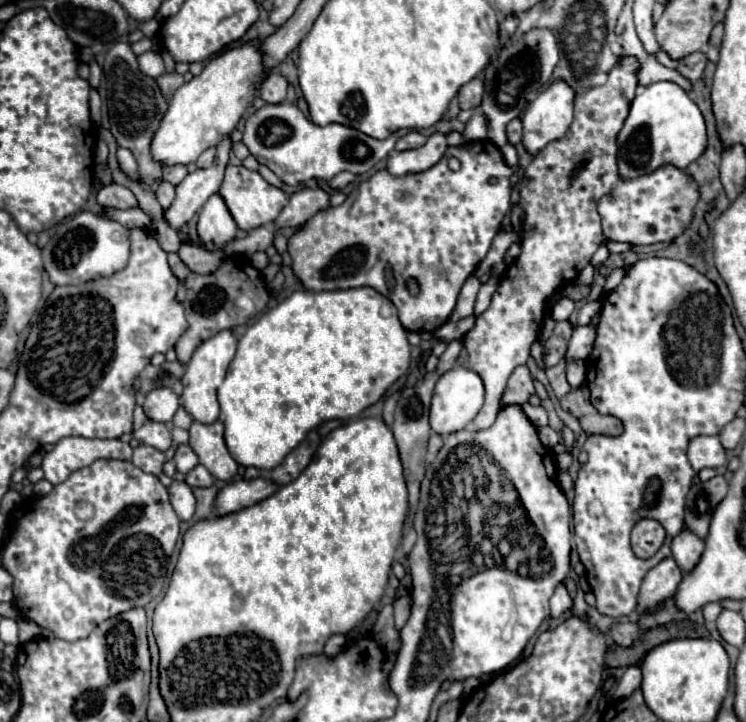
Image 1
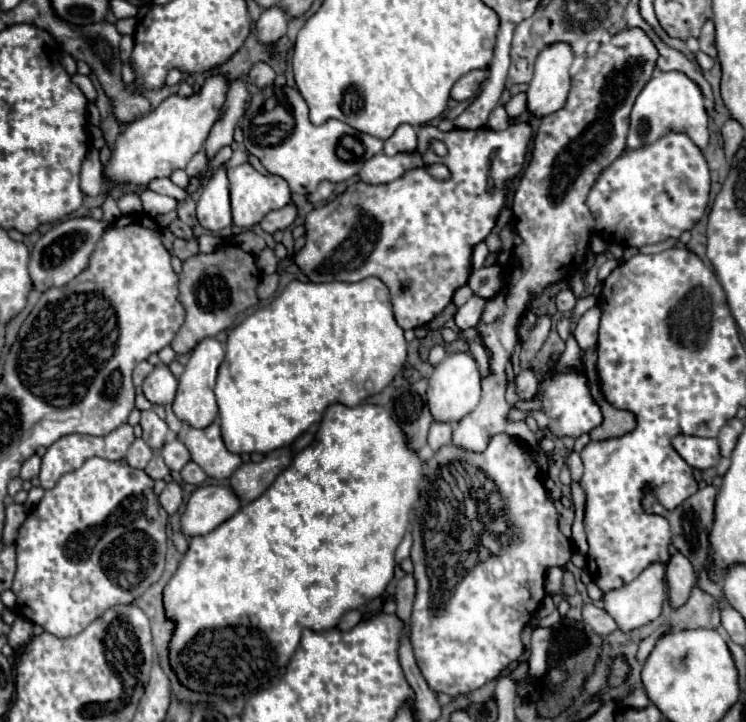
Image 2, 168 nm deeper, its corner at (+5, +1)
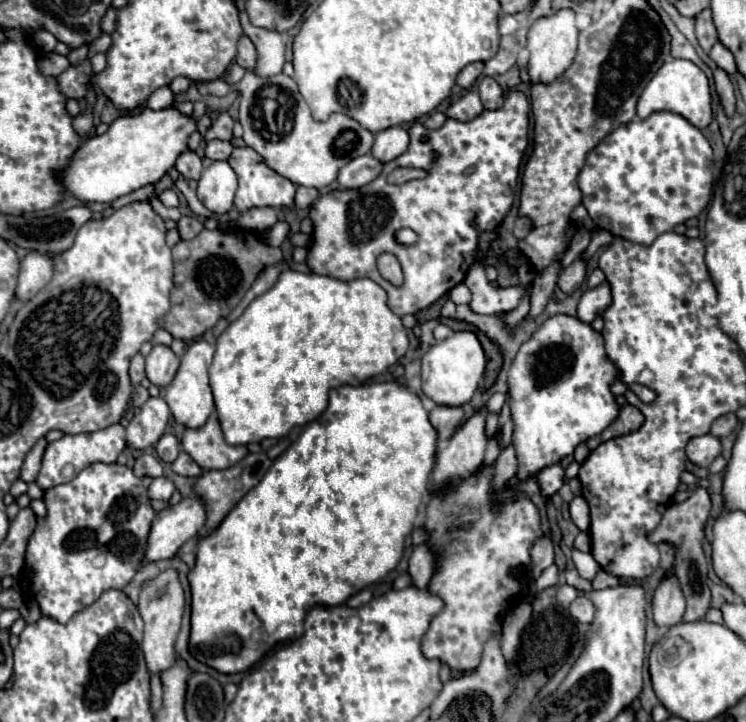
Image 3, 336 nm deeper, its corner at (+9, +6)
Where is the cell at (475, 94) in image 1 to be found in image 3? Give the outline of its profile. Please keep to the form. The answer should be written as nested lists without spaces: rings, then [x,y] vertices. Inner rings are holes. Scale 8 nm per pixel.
[[[476,61],[476,63],[470,63],[470,65],[466,65],[460,73],[458,73],[458,85],[460,87],[472,87],[476,81],[478,81],[478,77],[482,75],[482,71],[484,71],[484,63],[482,61]]]

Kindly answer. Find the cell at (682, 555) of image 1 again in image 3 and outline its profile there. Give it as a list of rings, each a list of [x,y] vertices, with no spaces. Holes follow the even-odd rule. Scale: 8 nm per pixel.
[[[666,577],[660,581],[652,599],[652,619],[658,627],[672,627],[682,623],[684,599],[676,577]]]

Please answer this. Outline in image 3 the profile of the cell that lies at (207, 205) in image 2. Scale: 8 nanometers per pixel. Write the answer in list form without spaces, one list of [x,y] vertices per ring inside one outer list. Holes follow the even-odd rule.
[[[214,161],[208,169],[202,171],[196,193],[208,211],[216,215],[226,215],[232,209],[236,187],[238,181],[234,169],[226,161]]]

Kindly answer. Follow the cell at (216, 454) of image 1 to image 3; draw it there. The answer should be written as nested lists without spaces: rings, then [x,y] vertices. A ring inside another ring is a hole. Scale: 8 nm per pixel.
[[[212,415],[206,425],[198,429],[186,429],[182,447],[204,471],[228,469],[248,455],[246,445],[228,445],[224,441],[216,415]]]

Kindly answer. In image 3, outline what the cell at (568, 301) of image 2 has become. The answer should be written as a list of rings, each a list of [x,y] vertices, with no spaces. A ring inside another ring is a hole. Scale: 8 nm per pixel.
[[[580,255],[576,261],[572,261],[568,267],[564,267],[564,269],[560,271],[560,275],[558,275],[558,287],[560,287],[566,295],[574,293],[574,291],[582,285],[582,281],[584,281],[584,277],[586,277],[586,267],[588,267],[588,263],[586,263],[586,259]]]

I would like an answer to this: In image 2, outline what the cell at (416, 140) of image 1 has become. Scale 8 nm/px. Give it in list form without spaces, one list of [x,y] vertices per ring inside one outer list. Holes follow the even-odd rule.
[[[402,124],[388,140],[384,140],[384,154],[394,156],[398,152],[412,152],[416,150],[416,146],[418,146],[416,130],[410,124]]]

